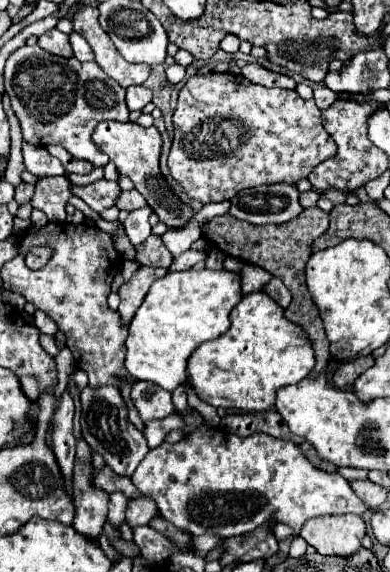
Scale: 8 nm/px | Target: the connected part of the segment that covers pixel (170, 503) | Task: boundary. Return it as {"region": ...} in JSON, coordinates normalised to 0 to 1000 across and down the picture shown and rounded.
{"region":[[[564,750],[549,753],[492,753],[477,767],[431,778],[426,771],[385,785],[364,809],[338,827],[338,844],[379,869],[405,879],[410,900],[462,925],[482,925],[492,935],[544,932],[569,942],[646,932],[672,914],[703,907],[744,918],[759,932],[779,911],[810,900],[856,897],[913,897],[933,900],[944,883],[903,858],[897,844],[867,827],[836,827],[810,820],[749,771],[687,764],[682,757],[651,757],[646,764],[610,764]]]}

